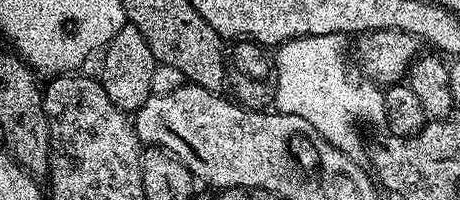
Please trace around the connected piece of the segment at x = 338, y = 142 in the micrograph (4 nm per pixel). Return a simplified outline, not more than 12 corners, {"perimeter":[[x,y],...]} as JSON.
{"perimeter":[[342,35],[274,53],[274,107],[358,153],[384,89],[351,73]]}

